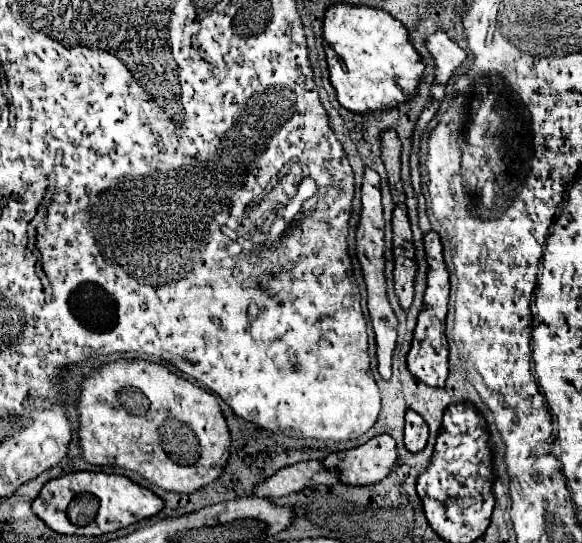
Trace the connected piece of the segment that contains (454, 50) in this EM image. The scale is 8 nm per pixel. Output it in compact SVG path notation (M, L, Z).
M443 30L427 38L427 48L437 64L435 70L437 84L447 84L451 74L467 60L467 52L455 40L451 40Z

